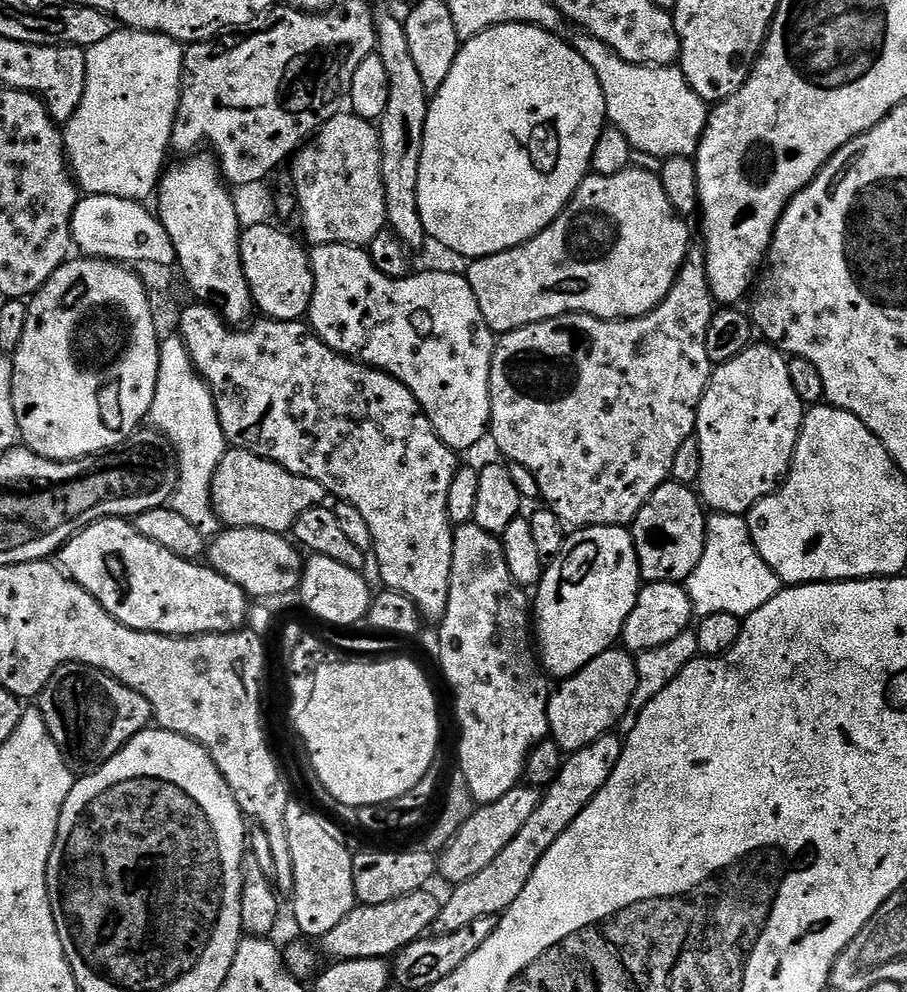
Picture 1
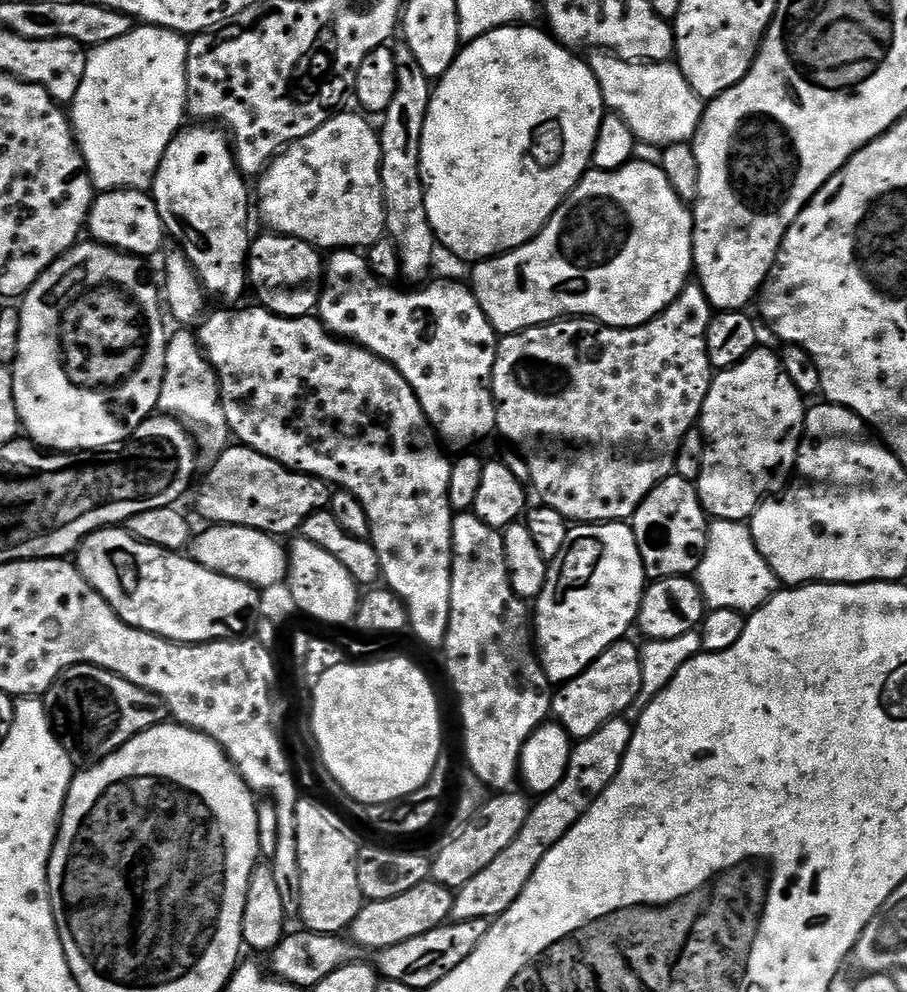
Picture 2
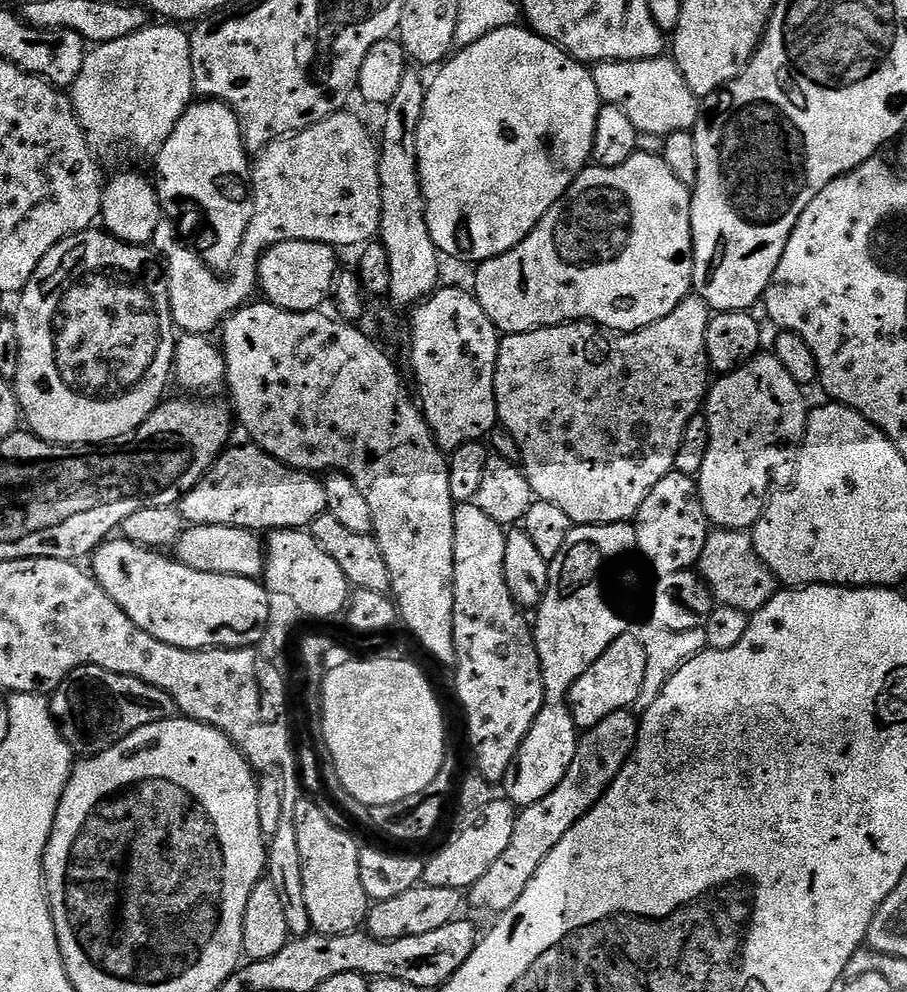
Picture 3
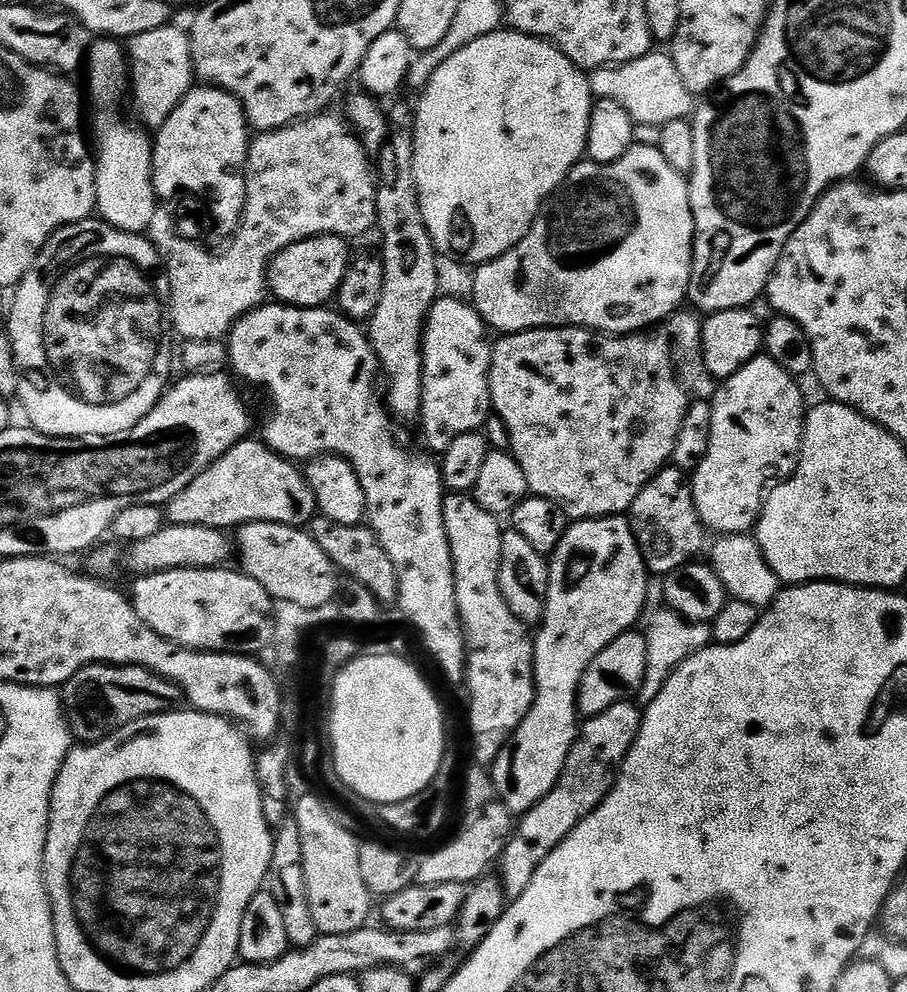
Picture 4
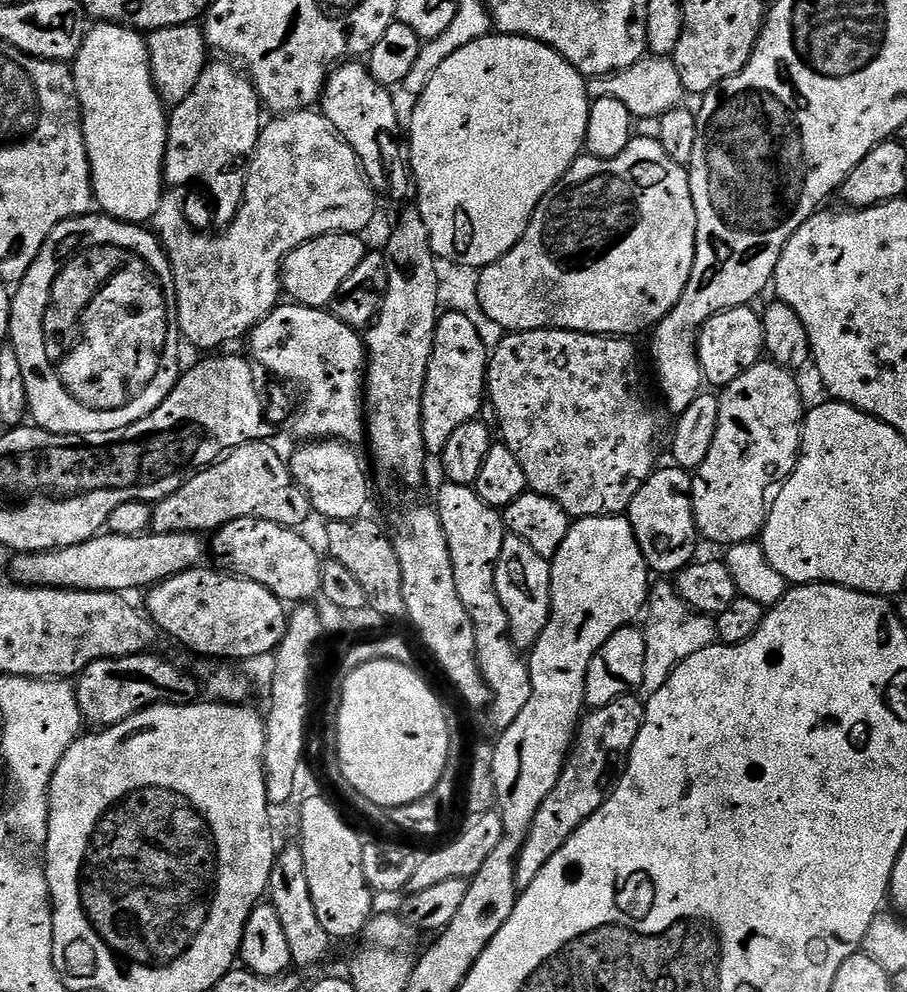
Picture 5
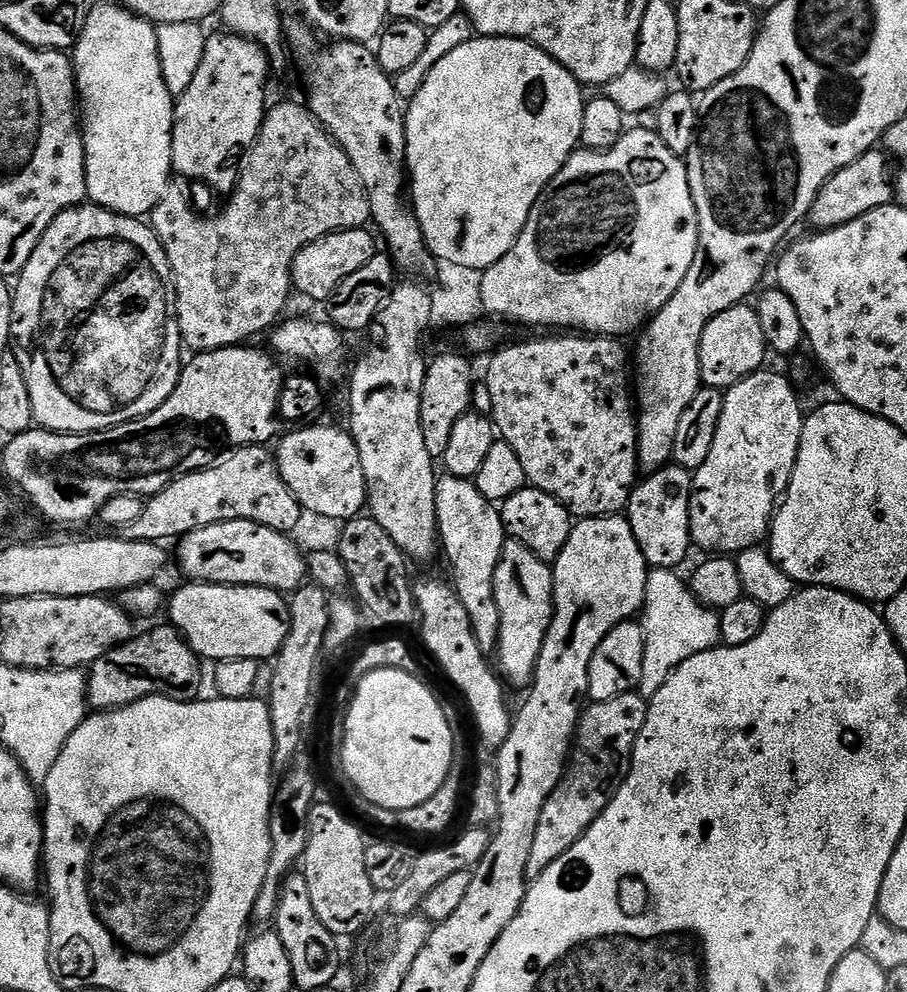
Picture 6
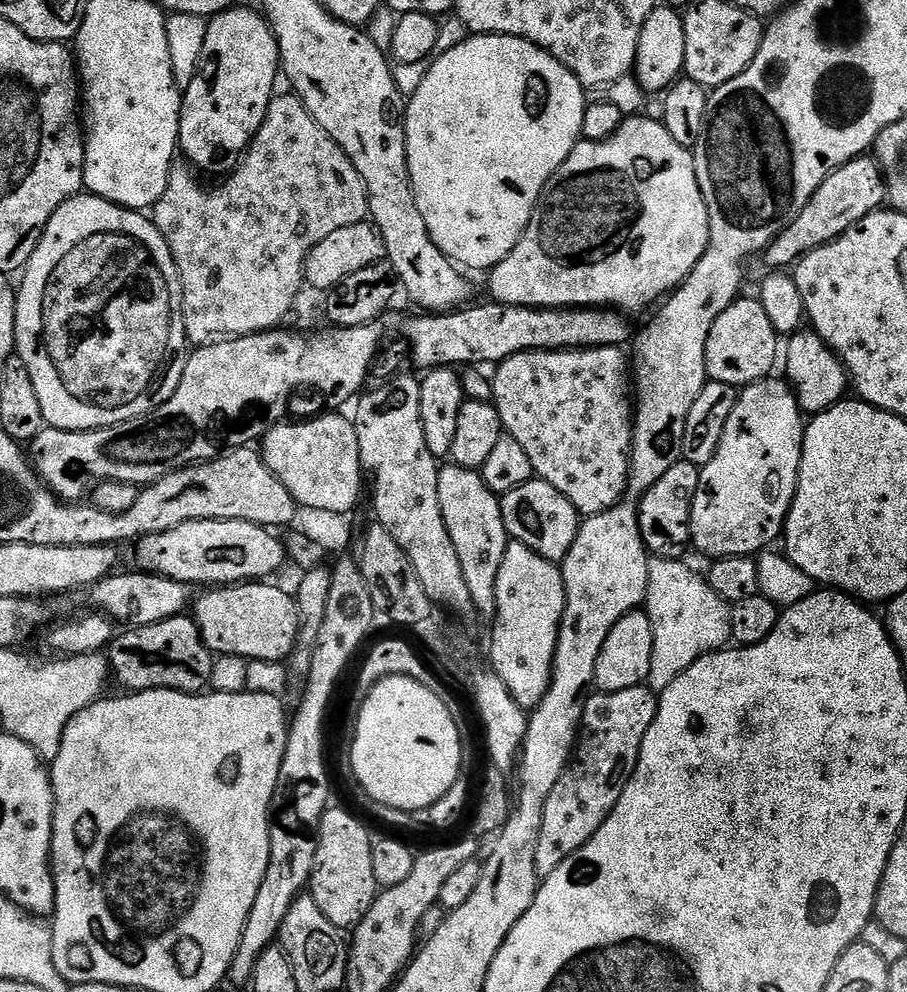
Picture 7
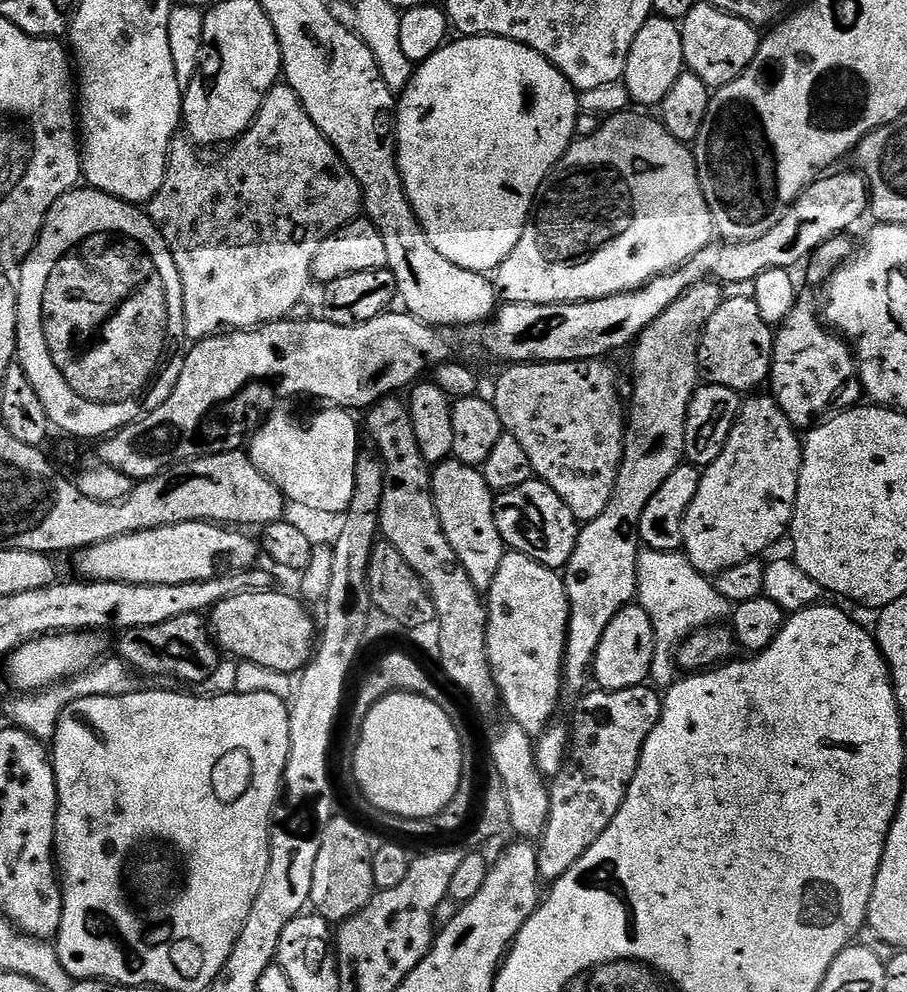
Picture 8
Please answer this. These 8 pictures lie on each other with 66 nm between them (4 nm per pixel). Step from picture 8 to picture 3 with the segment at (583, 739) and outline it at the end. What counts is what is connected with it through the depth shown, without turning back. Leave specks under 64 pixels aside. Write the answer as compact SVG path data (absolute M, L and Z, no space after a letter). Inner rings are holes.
M628 710L610 714L610 718L602 718L602 722L598 722L598 726L587 729L577 739L574 762L570 762L570 770L566 770L566 778L562 778L562 782L558 782L558 786L554 786L554 790L550 790L550 794L546 794L546 798L517 811L514 835L510 837L510 846L506 846L505 852L490 865L490 870L486 870L486 874L482 874L482 878L478 878L478 882L474 882L472 887L467 889L467 903L469 900L474 907L481 908L484 912L493 912L493 914L510 910L510 906L514 906L514 902L518 902L518 898L522 898L526 886L530 886L530 878L534 874L538 874L538 866L542 866L542 862L550 854L550 850L554 850L554 846L558 846L558 842L562 842L562 838L566 838L566 834L570 834L573 826L604 797L606 790L614 782L614 778L618 778L622 766L634 750L639 733L640 721Z

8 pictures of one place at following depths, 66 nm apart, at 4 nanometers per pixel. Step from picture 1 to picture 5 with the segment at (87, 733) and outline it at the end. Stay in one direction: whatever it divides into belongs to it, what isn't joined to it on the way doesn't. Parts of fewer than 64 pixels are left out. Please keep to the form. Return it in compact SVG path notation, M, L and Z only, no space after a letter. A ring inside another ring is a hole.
M155 651L139 652L133 656L99 660L86 666L75 681L76 697L81 721L93 724L93 729L112 728L130 718L135 712L151 708L154 704L197 703L202 688L188 672L183 672L172 660L155 656Z

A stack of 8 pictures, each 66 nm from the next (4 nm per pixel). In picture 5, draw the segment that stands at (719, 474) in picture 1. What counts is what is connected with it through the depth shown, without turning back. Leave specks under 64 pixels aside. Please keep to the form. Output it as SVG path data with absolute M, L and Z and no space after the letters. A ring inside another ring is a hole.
M761 362L755 364L750 370L746 370L734 382L730 382L719 393L720 409L718 410L718 430L714 430L714 442L710 446L710 454L706 454L706 462L695 469L692 476L692 509L696 519L696 530L701 537L713 540L716 544L731 546L733 544L747 544L755 541L764 531L764 522L768 519L768 509L770 507L770 492L768 496L768 487L779 485L781 482L791 476L792 471L796 468L796 457L800 455L800 437L802 435L802 425L806 415L806 403L800 397L800 388L796 385L797 377L785 368L779 368L777 364L771 362Z

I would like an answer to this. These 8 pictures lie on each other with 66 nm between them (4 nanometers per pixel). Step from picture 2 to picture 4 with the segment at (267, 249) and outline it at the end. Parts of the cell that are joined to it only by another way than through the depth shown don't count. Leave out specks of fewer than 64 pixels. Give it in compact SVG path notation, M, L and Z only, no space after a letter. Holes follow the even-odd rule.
M315 236L294 242L286 246L277 256L272 258L268 266L268 286L271 295L281 304L290 304L294 308L323 308L329 303L328 299L335 297L340 291L340 284L348 273L350 255L348 256L349 241L343 236Z

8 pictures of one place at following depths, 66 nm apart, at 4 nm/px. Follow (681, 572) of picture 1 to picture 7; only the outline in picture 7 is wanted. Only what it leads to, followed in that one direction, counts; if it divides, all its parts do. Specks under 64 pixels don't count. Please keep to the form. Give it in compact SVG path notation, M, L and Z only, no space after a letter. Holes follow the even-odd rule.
M680 459L650 490L646 490L644 496L638 500L638 526L647 546L653 557L662 560L679 560L685 554L684 551L690 548L692 539L692 503L694 494L698 490L700 481L700 468L695 464Z

